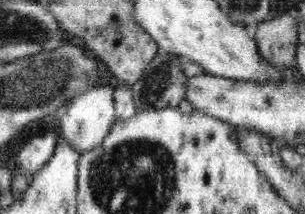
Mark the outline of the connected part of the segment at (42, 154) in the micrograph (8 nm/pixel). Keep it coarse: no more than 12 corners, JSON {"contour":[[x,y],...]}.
{"contour":[[57,132],[29,134],[16,164],[23,174],[36,173],[58,143]]}

